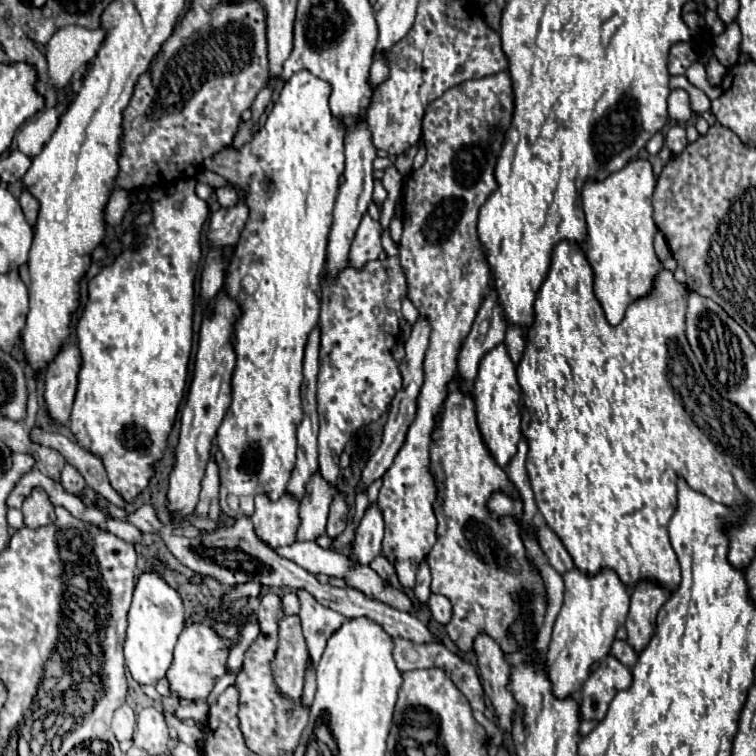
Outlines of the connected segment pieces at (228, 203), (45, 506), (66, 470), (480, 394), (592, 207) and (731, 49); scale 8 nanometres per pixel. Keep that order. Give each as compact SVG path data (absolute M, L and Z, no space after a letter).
M233 185L215 189L215 195L217 195L217 201L221 203L221 207L233 207L237 203L237 199L239 199L239 191Z
M35 487L31 491L31 495L23 501L21 511L25 515L25 525L31 529L55 523L55 513L53 513L53 505L49 501L49 495L39 487Z
M67 463L63 467L63 471L61 471L61 485L65 487L65 491L69 491L73 495L79 495L83 491L83 487L85 487L85 479L81 477L81 473L75 467L71 467Z
M505 343L495 345L485 357L479 361L479 371L473 385L473 397L477 405L477 423L485 445L489 447L495 461L505 467L511 457L517 453L517 443L521 439L521 413L519 413L519 397L521 387L515 375L515 363L511 361Z
M631 159L631 163L627 163L627 167L611 173L607 179L603 181L591 181L587 179L583 191L581 191L581 199L583 199L583 211L587 217L587 239L583 243L585 247L585 255L595 271L595 295L609 319L611 325L617 325L629 303L633 303L637 297L643 297L651 291L653 287L653 279L657 275L657 271L661 269L661 263L653 251L653 235L657 231L655 221L653 221L653 205L651 205L651 197L653 197L653 189L655 189L655 175L651 169L651 163L647 159Z
M735 21L728 25L723 35L715 38L713 53L725 67L733 67L737 63L740 56L741 39L740 28Z

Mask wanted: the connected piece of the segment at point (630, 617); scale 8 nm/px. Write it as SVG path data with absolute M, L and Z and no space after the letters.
M639 581L631 593L631 607L627 613L625 629L627 643L639 653L647 647L647 639L651 639L651 631L655 631L655 615L659 607L667 601L669 591L653 581Z

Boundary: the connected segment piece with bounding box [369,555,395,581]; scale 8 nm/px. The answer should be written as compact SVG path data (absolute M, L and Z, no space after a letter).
M377 555L369 565L371 565L371 569L375 569L375 571L385 579L385 581L389 581L389 577L395 573L393 565L391 565L383 555Z

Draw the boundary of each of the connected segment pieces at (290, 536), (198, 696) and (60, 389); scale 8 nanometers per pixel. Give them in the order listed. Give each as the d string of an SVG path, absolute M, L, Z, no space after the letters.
M283 493L277 501L271 501L267 495L255 497L255 513L253 513L253 525L259 539L263 539L271 549L291 545L297 535L299 527L299 499L295 499L291 493Z
M191 625L181 631L175 653L173 653L173 663L167 671L167 681L173 697L185 697L193 701L205 701L209 691L213 689L217 677L225 675L225 661L227 661L229 649L223 647L223 641L215 635L211 625Z
M65 345L55 355L45 371L45 409L47 415L59 425L69 423L69 413L77 389L77 373L81 365L81 355L75 345Z

